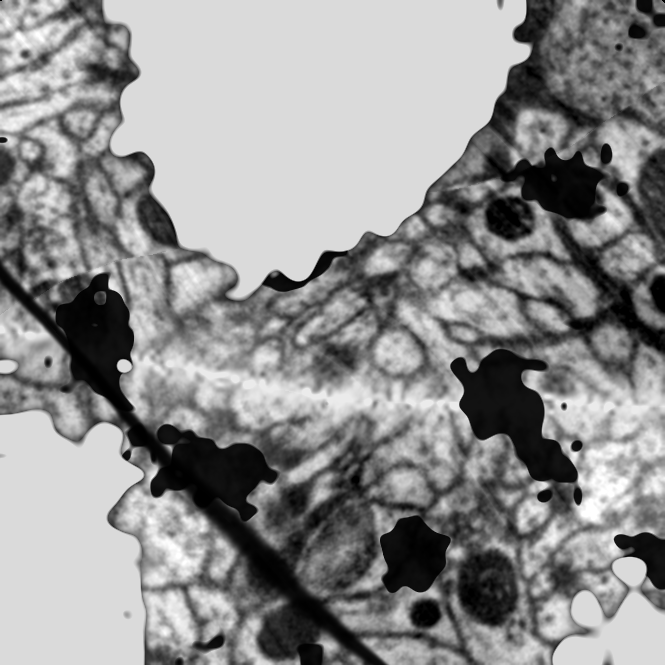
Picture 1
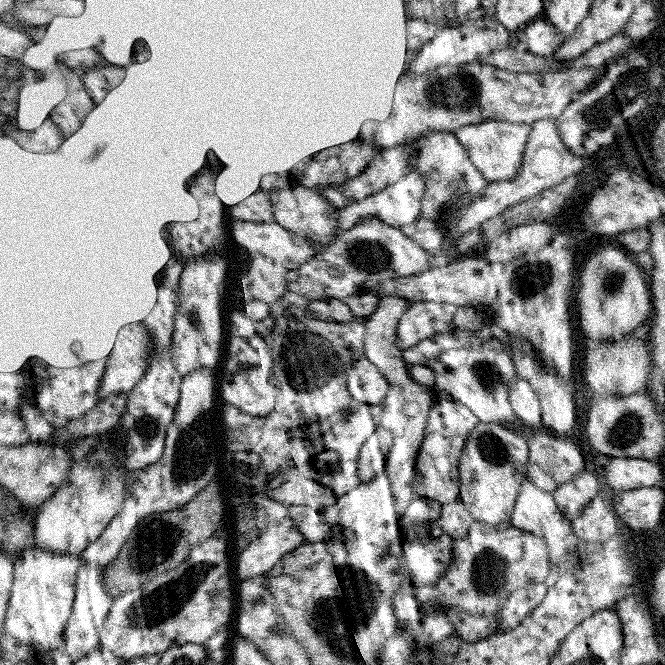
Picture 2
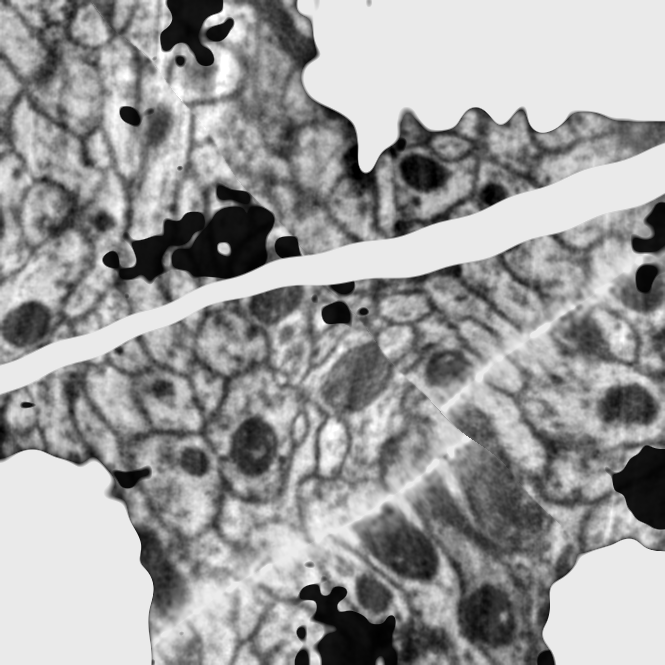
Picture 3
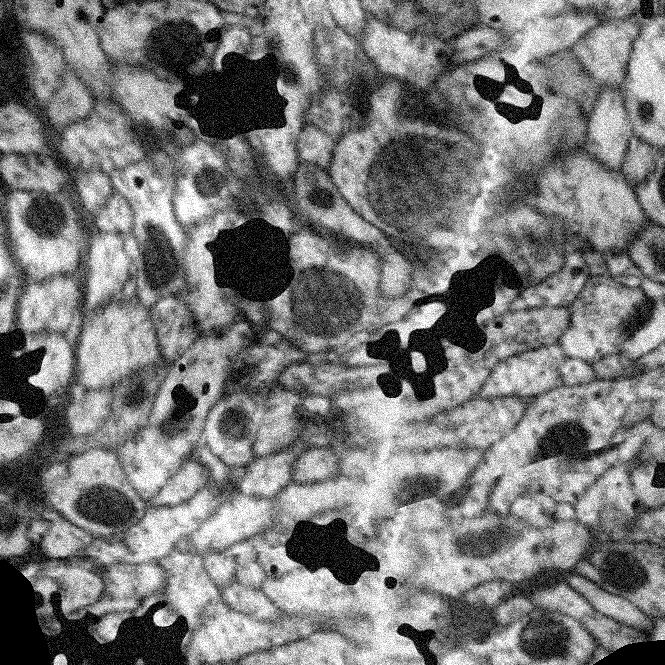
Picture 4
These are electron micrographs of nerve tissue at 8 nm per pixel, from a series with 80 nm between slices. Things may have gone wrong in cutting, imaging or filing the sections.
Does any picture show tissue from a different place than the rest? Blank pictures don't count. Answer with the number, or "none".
none

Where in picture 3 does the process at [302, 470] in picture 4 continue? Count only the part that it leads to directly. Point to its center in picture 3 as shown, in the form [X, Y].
[211, 388]

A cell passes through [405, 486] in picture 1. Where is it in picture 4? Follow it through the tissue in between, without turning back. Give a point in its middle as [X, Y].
[313, 143]

